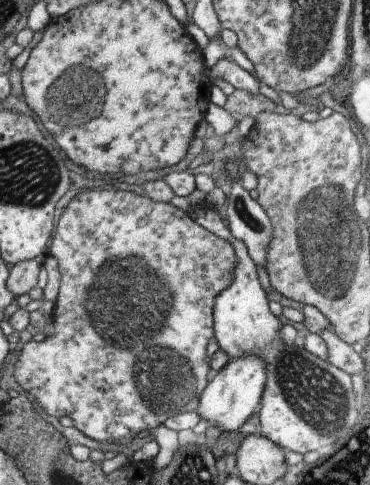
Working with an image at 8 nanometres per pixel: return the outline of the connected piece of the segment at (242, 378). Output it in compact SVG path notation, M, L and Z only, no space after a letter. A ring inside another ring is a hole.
M248 356L243 358L235 358L235 360L227 361L227 364L220 371L215 372L215 376L207 382L203 392L199 394L197 400L197 408L195 412L199 416L199 420L206 421L206 426L214 426L220 432L231 432L236 430L258 410L259 400L263 394L263 386L265 386L265 360L261 356Z

